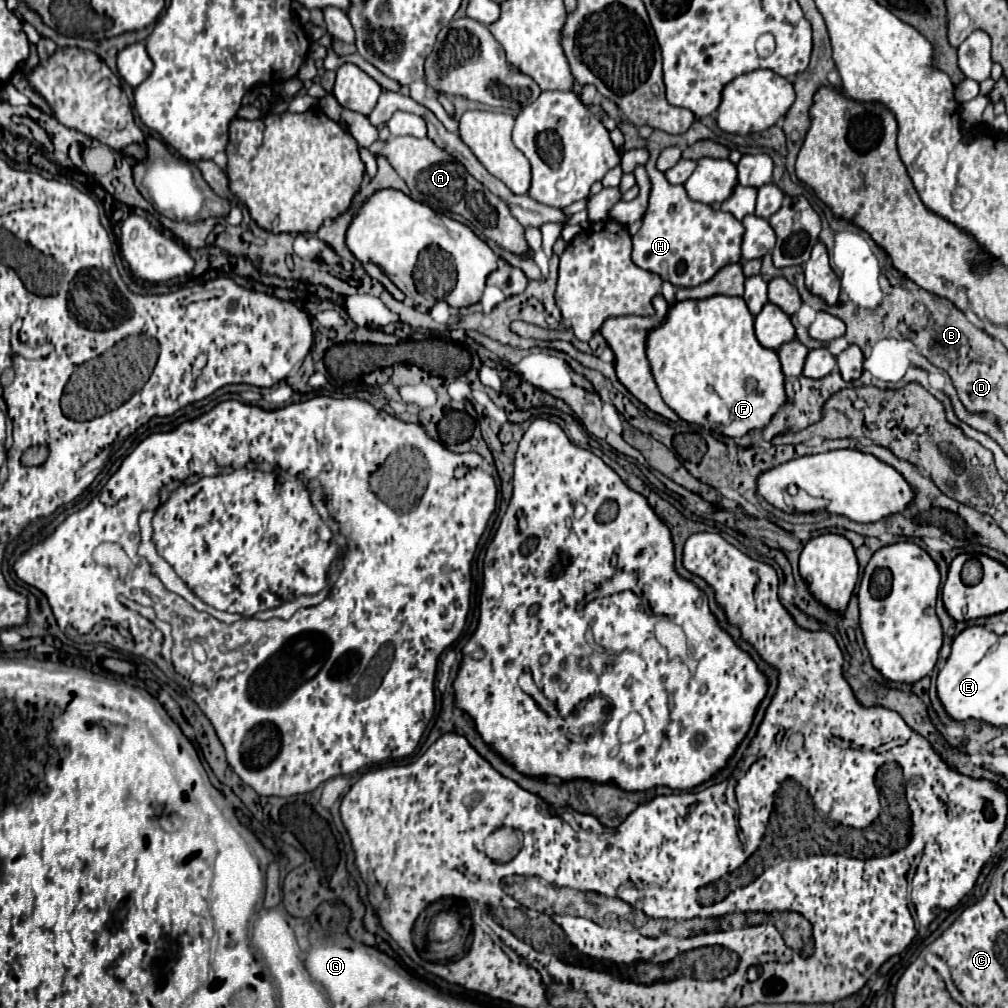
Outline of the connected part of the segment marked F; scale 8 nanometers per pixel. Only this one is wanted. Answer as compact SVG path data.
M712 296L706 300L676 302L676 306L670 306L670 316L664 324L650 332L646 346L652 374L664 402L690 424L716 430L728 438L740 438L752 430L762 430L788 402L778 354L762 348L756 340L754 316L742 298Z

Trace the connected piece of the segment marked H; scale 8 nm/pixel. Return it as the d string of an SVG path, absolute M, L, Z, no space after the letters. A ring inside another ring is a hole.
M648 148L648 154L650 158L646 162L646 172L650 176L652 190L642 228L632 236L632 262L642 270L658 274L672 286L700 286L702 282L714 278L714 274L724 266L742 260L740 244L744 226L728 212L714 210L708 204L690 200L684 186L670 184L656 168L654 158L660 156L660 150Z

